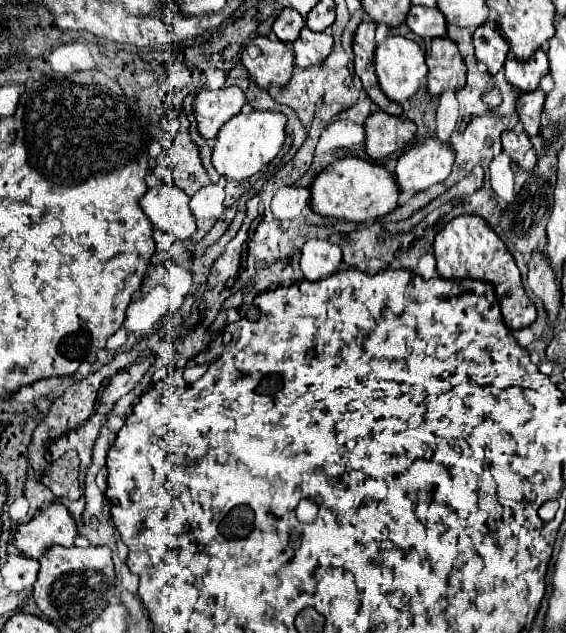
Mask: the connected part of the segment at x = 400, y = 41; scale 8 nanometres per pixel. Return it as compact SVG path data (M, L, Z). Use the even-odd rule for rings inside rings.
M389 36L375 50L375 72L377 72L379 86L385 92L385 96L403 104L405 100L409 100L419 90L423 78L427 76L425 54L415 40L409 40L403 36Z

